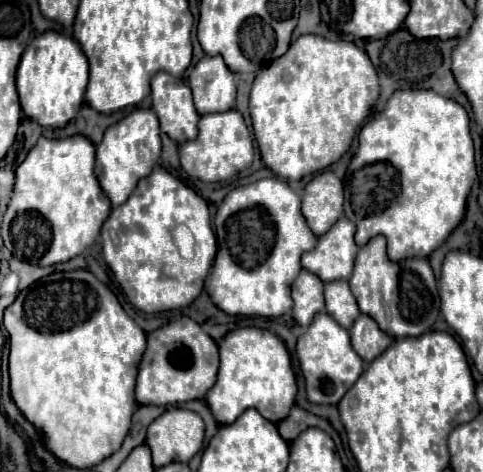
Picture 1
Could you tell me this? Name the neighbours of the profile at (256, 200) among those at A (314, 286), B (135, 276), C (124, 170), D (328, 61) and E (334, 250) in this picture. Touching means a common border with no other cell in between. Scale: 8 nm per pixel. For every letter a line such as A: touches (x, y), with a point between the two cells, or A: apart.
A: touches (292, 285)
B: touches (215, 241)
C: apart
D: touches (281, 178)
E: touches (306, 251)

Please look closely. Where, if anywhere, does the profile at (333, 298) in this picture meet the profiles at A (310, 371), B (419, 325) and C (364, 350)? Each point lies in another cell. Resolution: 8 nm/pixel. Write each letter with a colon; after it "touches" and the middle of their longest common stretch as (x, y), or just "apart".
A: touches (336, 321)
B: touches (354, 297)
C: touches (355, 320)

